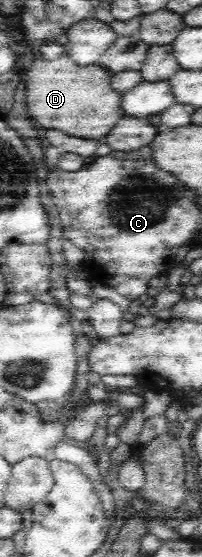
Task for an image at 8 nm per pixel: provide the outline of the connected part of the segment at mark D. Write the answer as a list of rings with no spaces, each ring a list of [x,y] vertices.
[[[66,54],[60,56],[58,60],[36,60],[28,72],[28,82],[26,82],[26,102],[28,102],[28,112],[34,120],[40,122],[44,128],[52,130],[62,130],[68,136],[76,138],[104,138],[110,134],[110,130],[116,126],[120,118],[124,118],[124,112],[120,108],[122,96],[110,88],[110,74],[100,68],[100,66],[78,66],[74,64]]]

